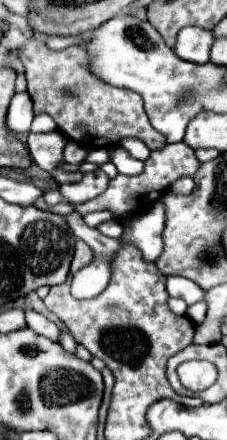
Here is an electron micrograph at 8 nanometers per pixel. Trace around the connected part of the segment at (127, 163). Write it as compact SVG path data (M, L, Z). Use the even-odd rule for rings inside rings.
M126 151L114 153L114 155L112 155L112 163L116 165L118 173L124 173L124 175L136 175L136 173L140 173L142 167L144 167L142 161L130 157L130 153L126 153Z

